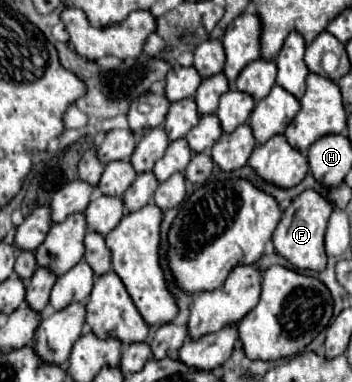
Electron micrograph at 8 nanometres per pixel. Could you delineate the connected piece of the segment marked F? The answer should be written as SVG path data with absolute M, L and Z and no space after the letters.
M306 189L302 191L290 207L284 211L282 221L278 223L274 231L274 247L276 251L286 257L296 269L312 269L312 271L322 271L326 267L326 251L324 251L324 231L326 223L330 217L330 211L334 205L316 189Z

